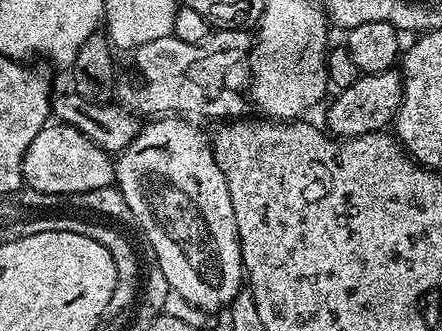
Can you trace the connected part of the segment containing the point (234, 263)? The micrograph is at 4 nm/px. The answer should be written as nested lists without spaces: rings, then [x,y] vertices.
[[[175,114],[164,115],[159,122],[153,124],[145,124],[140,127],[139,132],[133,138],[133,142],[129,142],[129,146],[125,146],[123,151],[118,153],[115,160],[115,183],[121,194],[124,195],[125,203],[131,211],[131,220],[139,223],[141,231],[147,235],[147,240],[151,243],[149,252],[154,257],[156,263],[161,268],[161,274],[169,282],[171,290],[177,291],[185,301],[192,304],[193,307],[203,309],[208,314],[215,314],[218,308],[226,309],[235,301],[235,295],[244,287],[245,273],[243,271],[243,259],[241,258],[241,246],[239,245],[239,235],[237,234],[237,218],[233,214],[233,198],[229,198],[229,186],[225,182],[225,174],[221,174],[221,166],[217,166],[215,156],[208,146],[206,137],[201,136],[200,130],[193,124],[190,119],[180,118]]]

